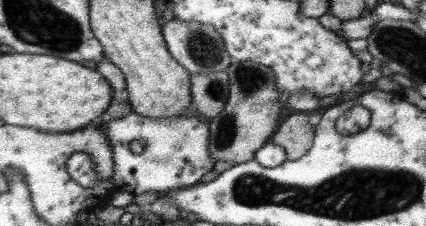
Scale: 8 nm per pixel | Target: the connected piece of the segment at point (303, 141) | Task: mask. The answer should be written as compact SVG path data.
M291 114L277 127L270 141L285 148L288 160L295 161L311 149L313 137L314 127L309 124L309 116Z

